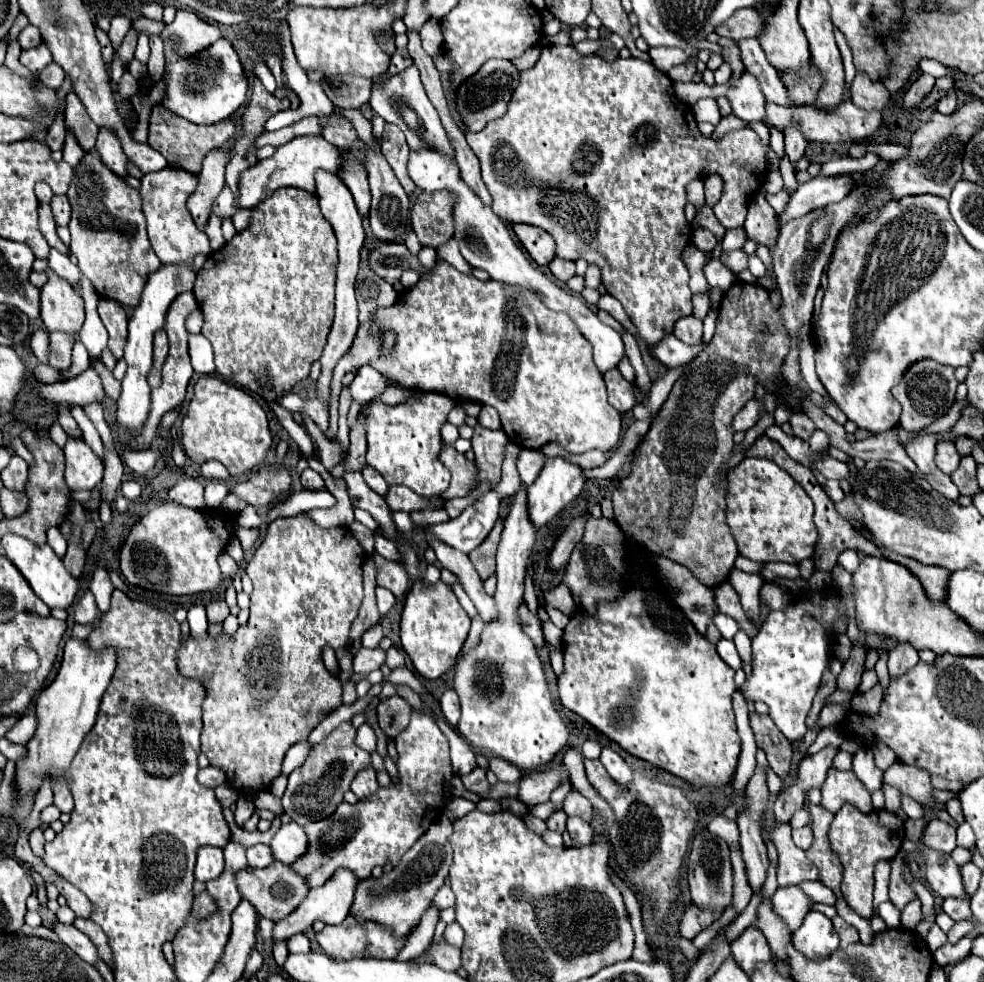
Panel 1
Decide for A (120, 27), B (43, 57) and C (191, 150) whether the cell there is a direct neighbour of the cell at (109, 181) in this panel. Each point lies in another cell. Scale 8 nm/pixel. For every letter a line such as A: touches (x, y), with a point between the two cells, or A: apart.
A: apart
B: apart
C: apart

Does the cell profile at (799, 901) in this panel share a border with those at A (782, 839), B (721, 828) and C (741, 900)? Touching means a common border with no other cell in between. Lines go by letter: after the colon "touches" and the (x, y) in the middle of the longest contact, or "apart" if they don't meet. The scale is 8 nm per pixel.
A: touches (789, 885)
B: apart
C: apart

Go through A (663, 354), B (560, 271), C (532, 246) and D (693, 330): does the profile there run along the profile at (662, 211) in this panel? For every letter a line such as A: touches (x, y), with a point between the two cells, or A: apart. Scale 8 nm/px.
A: touches (660, 339)
B: touches (565, 259)
C: touches (541, 229)
D: touches (676, 321)

